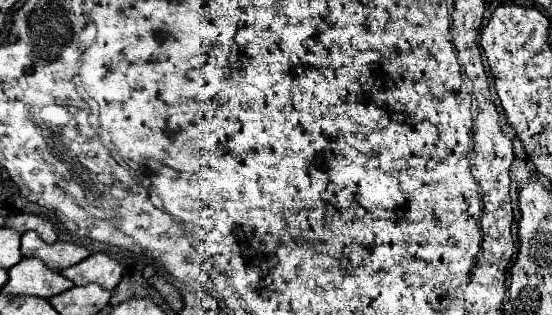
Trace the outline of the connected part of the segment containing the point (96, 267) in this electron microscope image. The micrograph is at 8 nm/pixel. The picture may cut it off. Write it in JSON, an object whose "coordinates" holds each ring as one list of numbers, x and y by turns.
{"coordinates":[[93,253,87,259,61,269,59,273,67,279,71,279,75,285,85,285,85,283,97,283,103,289,113,289,121,281,121,263,111,259,105,253]]}

